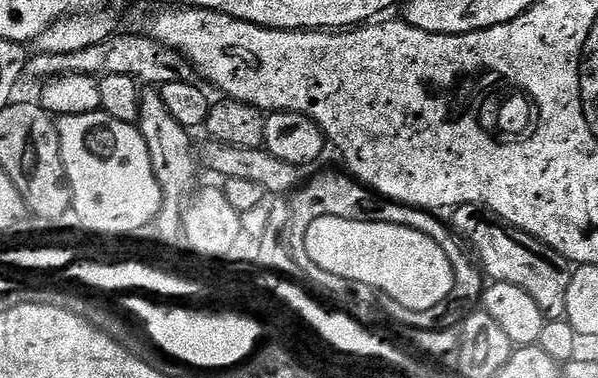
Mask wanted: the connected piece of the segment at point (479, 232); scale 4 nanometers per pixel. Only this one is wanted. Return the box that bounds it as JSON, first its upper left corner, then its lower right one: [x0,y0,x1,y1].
[452,204,574,322]

